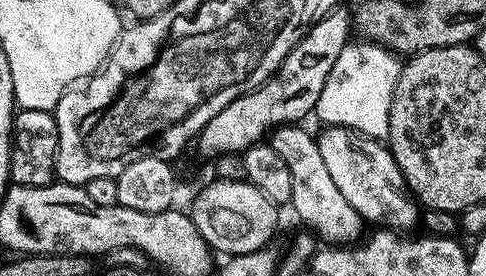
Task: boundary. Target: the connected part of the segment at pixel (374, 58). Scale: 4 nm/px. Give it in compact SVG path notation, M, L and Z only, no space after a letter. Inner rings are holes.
M347 42L340 57L336 57L336 65L332 65L332 73L328 73L324 89L320 89L320 101L316 101L313 114L318 115L319 124L351 127L369 139L382 141L390 133L390 110L400 59L395 52L386 50L378 43L354 42Z

